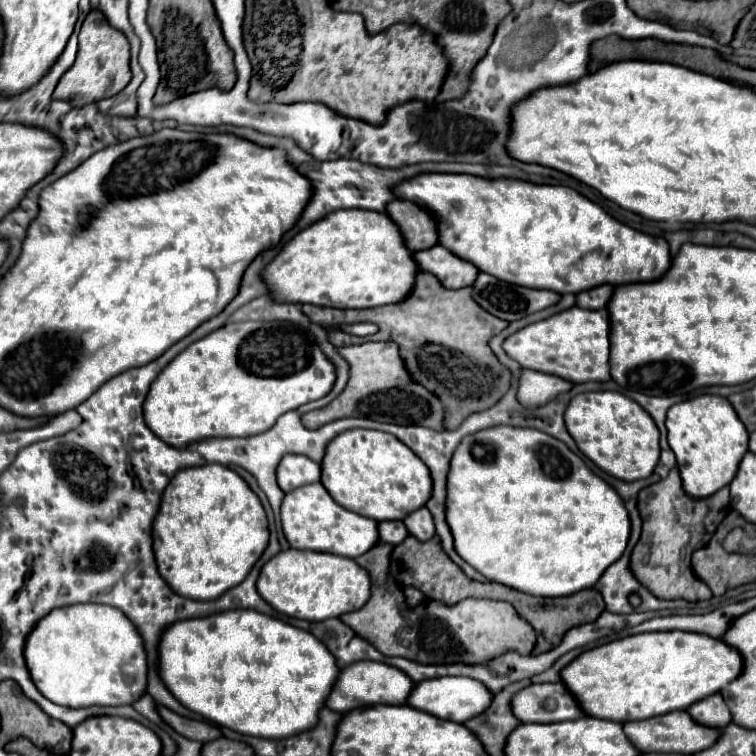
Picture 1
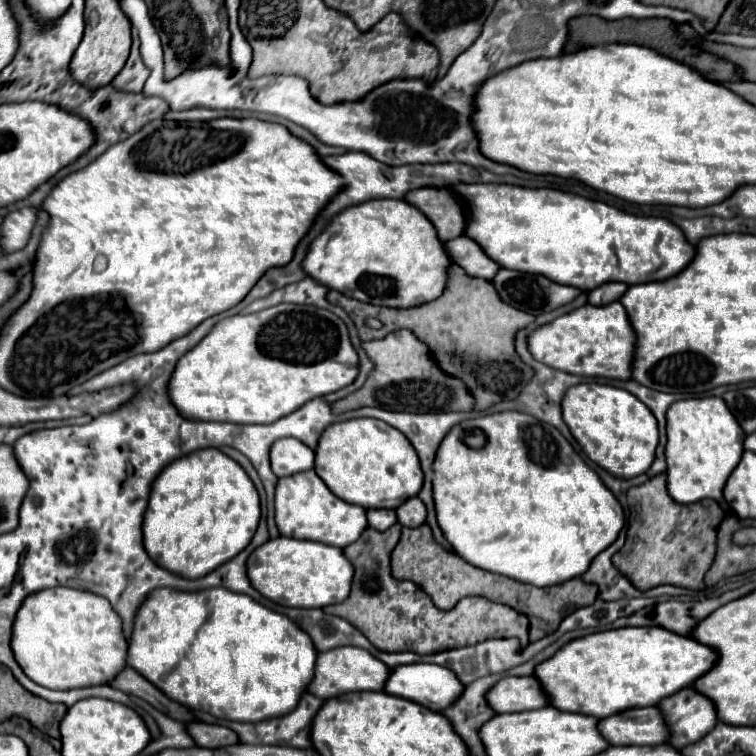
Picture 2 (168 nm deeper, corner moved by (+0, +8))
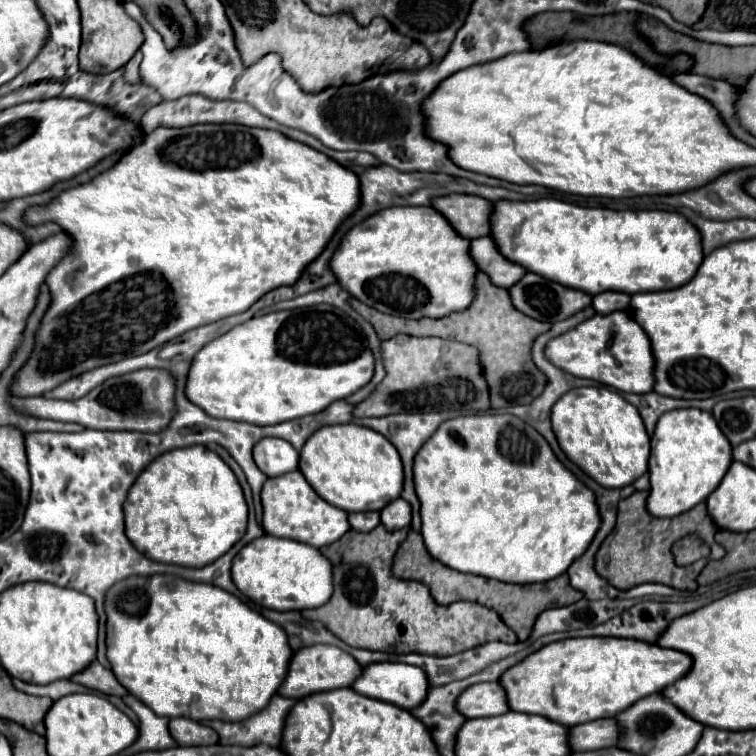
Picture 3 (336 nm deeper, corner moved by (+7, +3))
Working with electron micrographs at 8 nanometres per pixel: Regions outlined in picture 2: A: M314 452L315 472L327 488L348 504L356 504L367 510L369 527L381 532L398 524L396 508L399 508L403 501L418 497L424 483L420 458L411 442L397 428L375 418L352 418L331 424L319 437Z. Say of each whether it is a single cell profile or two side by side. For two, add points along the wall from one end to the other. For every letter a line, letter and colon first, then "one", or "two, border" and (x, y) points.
A: two, border (395, 509), (370, 508), (367, 510)

